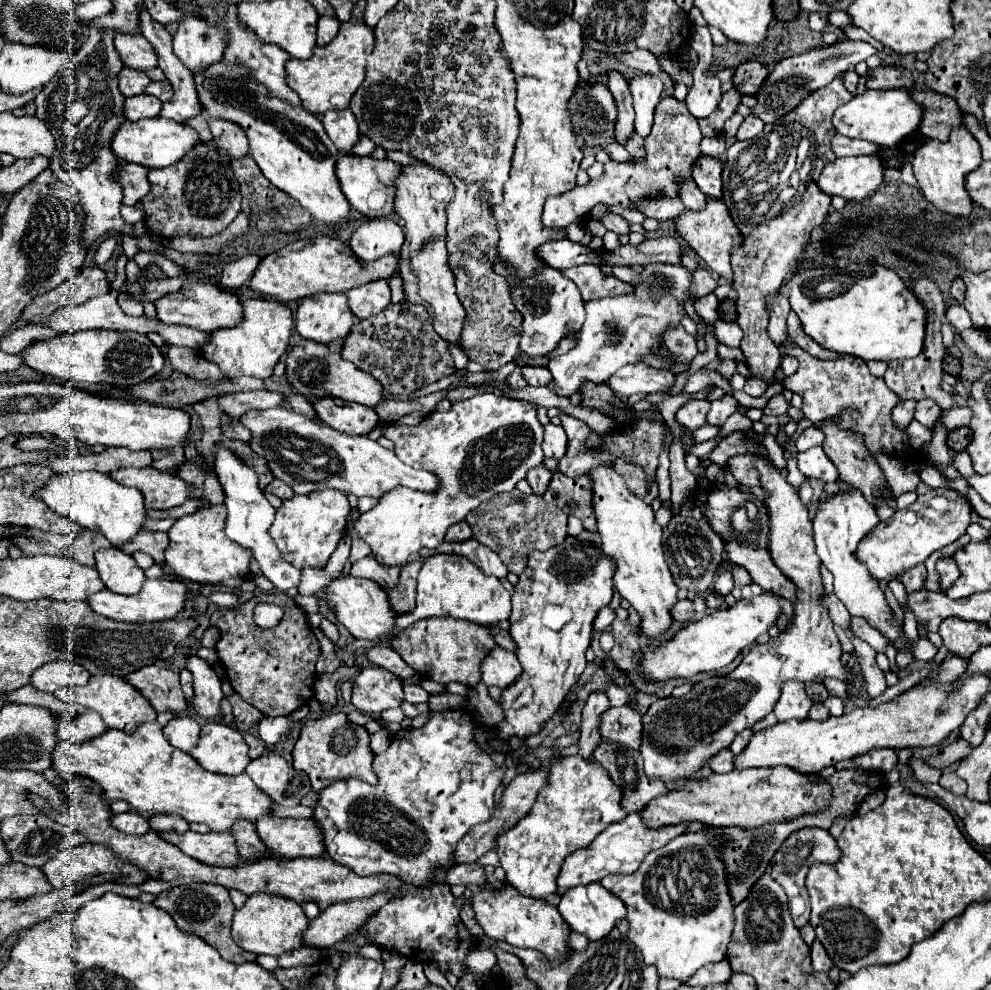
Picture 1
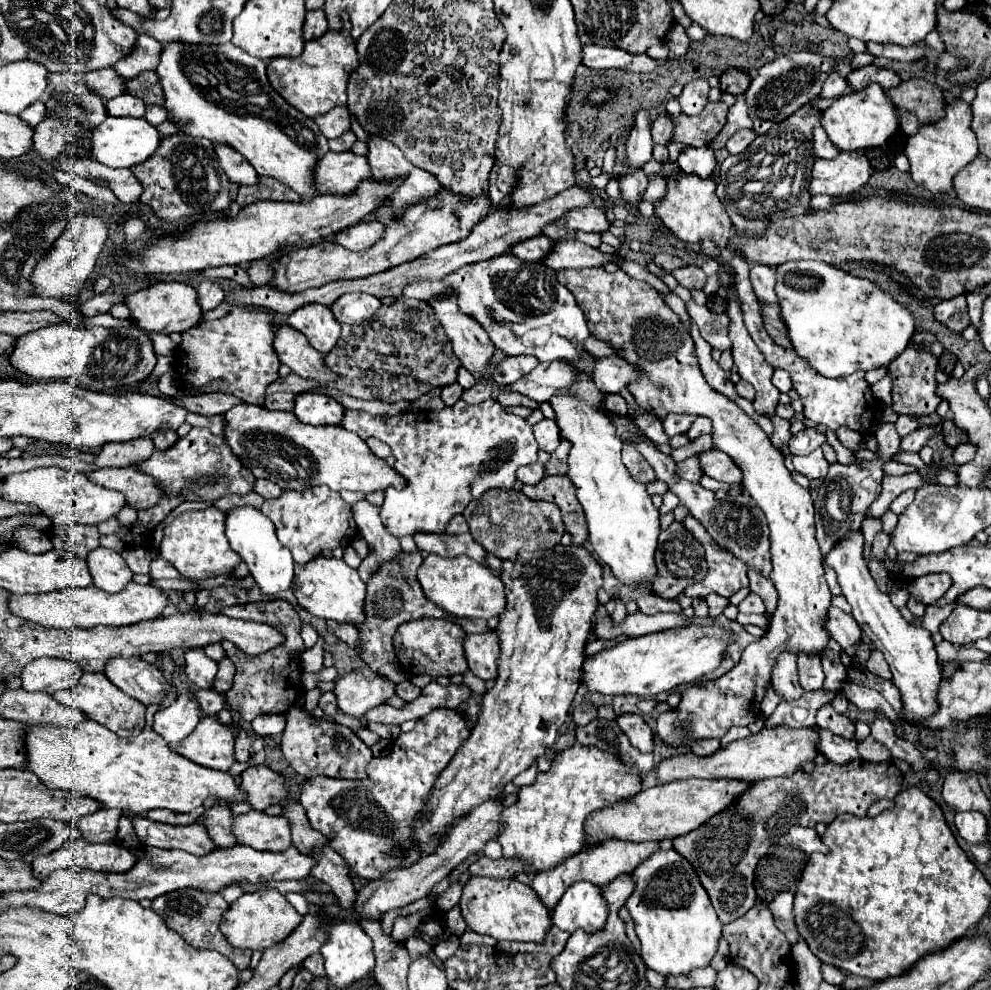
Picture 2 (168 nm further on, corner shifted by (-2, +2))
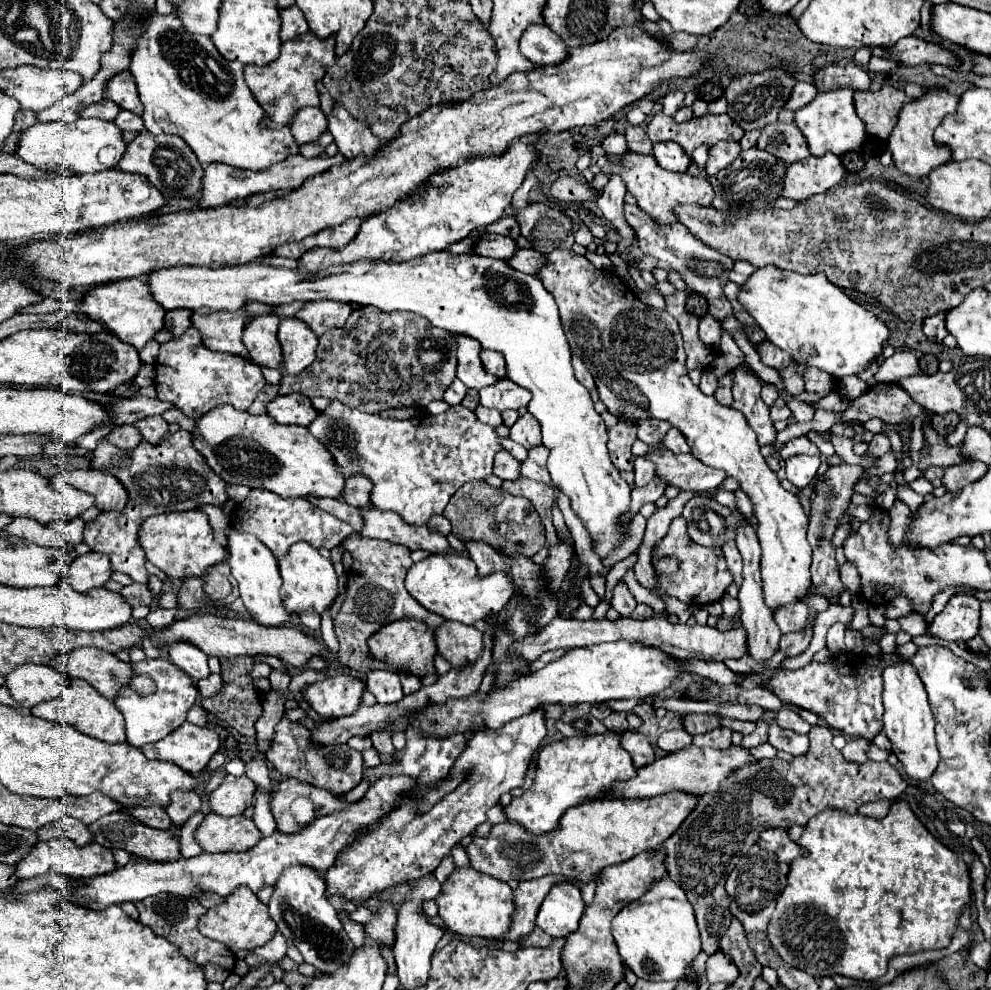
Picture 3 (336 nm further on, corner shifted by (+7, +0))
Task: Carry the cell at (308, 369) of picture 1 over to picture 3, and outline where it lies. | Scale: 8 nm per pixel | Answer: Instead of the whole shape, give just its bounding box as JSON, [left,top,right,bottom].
[244,314,282,370]

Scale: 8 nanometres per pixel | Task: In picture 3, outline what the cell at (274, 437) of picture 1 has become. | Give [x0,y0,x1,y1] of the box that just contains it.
[192,406,346,498]

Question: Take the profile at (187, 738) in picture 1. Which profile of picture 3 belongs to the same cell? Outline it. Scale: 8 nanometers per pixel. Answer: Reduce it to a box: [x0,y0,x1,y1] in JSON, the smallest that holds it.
[114,658,198,746]

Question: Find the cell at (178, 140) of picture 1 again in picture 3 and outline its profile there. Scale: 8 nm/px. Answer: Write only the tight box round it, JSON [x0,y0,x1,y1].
[18,118,126,174]

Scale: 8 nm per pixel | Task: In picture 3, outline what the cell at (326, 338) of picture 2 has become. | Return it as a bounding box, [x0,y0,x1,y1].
[278,316,318,374]

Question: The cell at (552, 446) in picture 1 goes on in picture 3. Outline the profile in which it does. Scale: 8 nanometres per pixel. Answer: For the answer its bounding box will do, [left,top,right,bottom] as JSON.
[510,412,542,448]

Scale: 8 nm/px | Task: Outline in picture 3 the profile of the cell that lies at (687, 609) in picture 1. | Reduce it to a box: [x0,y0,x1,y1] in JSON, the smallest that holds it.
[612,582,638,616]

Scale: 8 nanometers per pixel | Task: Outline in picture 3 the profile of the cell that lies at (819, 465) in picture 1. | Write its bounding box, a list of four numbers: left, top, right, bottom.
[786,454,820,488]

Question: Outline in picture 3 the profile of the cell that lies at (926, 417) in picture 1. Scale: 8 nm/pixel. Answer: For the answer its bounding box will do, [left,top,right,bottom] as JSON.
[868,432,890,456]

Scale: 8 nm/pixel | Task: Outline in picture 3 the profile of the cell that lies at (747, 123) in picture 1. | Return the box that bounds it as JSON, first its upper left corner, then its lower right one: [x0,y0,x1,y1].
[706,140,740,176]

